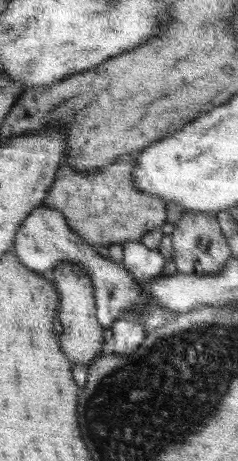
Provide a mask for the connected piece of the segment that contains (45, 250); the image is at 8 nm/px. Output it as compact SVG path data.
M43 204L34 209L23 221L16 237L16 255L22 265L28 265L32 271L52 271L60 263L80 264L95 284L95 304L98 306L98 319L104 328L111 328L124 313L135 310L142 320L144 333L154 333L176 319L177 314L171 313L163 305L151 299L146 289L139 285L136 277L120 268L116 261L101 256L97 248L86 242L67 224L60 210L50 209Z

